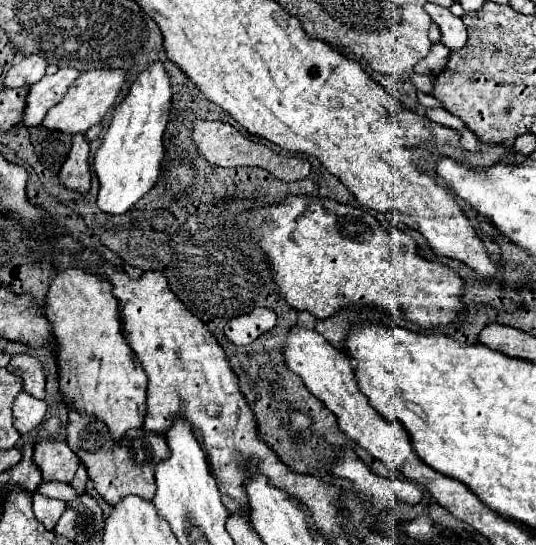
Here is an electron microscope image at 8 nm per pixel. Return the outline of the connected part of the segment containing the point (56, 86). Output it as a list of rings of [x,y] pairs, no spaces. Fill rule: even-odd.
[[[59,69],[55,75],[45,75],[39,83],[31,85],[23,125],[25,127],[39,125],[47,115],[47,109],[57,105],[65,97],[67,87],[73,85],[77,77],[79,77],[77,69]]]

